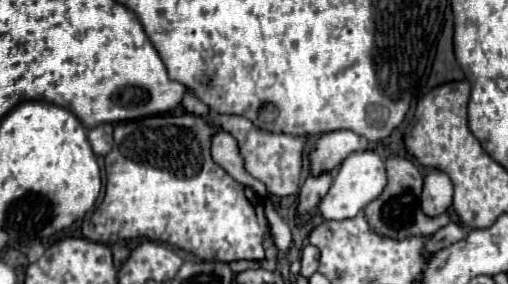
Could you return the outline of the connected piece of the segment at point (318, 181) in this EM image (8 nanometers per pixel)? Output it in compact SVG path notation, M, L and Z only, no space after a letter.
M320 172L318 176L310 174L298 194L298 222L306 222L310 214L316 212L318 202L326 196L332 184L332 172Z

